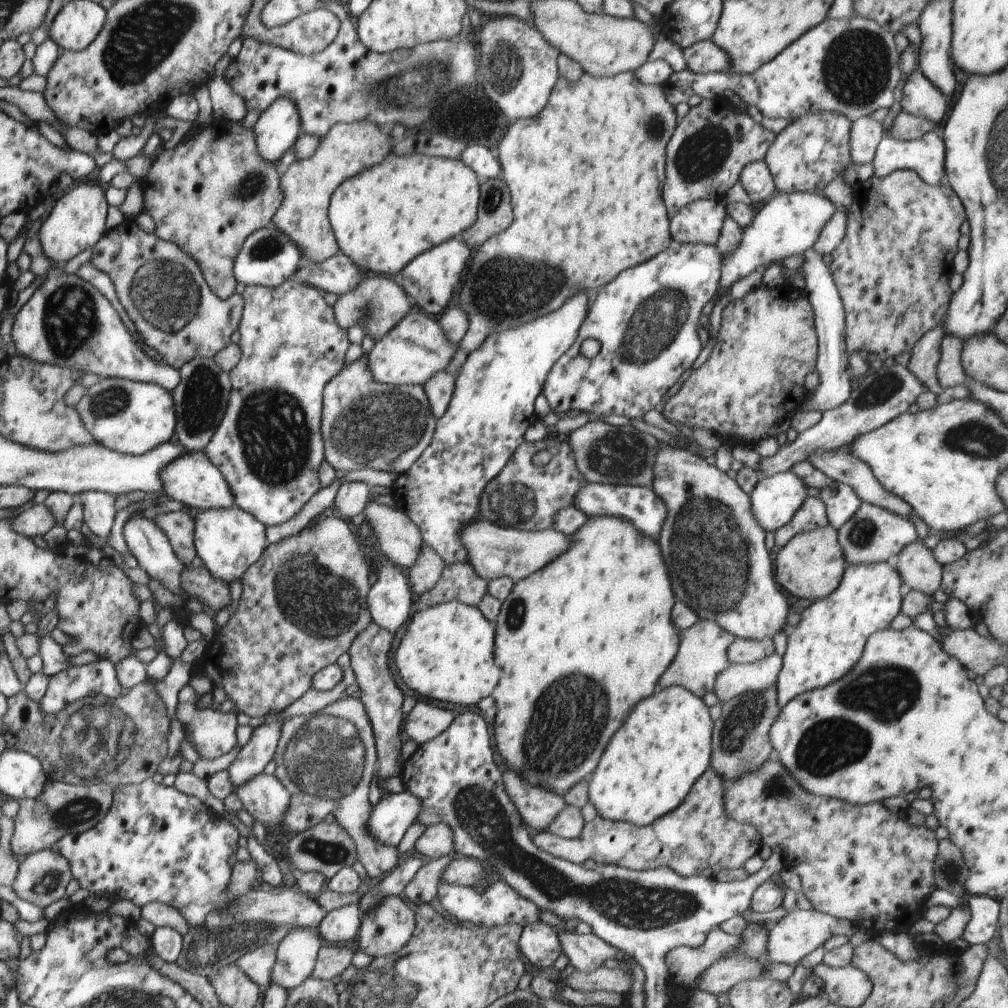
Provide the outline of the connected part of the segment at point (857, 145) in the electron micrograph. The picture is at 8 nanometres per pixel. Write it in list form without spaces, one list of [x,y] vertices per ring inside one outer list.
[[[870,115],[852,123],[849,138],[851,162],[856,165],[870,164],[880,140],[885,136],[883,124]]]

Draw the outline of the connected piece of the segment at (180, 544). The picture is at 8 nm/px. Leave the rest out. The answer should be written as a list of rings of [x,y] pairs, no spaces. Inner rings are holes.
[[[174,511],[156,516],[153,520],[170,538],[176,556],[179,556],[185,565],[191,566],[197,555],[194,542],[194,518],[188,512]]]

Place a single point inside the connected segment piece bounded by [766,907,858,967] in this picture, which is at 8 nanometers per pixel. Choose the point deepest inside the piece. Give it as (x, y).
(801, 931)

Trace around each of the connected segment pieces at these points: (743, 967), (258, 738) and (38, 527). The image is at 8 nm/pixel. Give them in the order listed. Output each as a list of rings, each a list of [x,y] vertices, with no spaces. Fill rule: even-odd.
[[[746,956],[721,958],[700,974],[696,987],[714,996],[726,994],[732,986],[742,980],[760,979],[764,966],[765,963],[756,962]]]
[[[270,712],[264,722],[253,728],[250,740],[242,746],[236,759],[227,769],[235,788],[246,784],[262,773],[274,758],[285,719],[282,712]]]
[[[40,503],[12,517],[10,524],[12,524],[12,530],[33,539],[35,536],[44,536],[46,532],[56,526],[56,520],[46,505]]]

